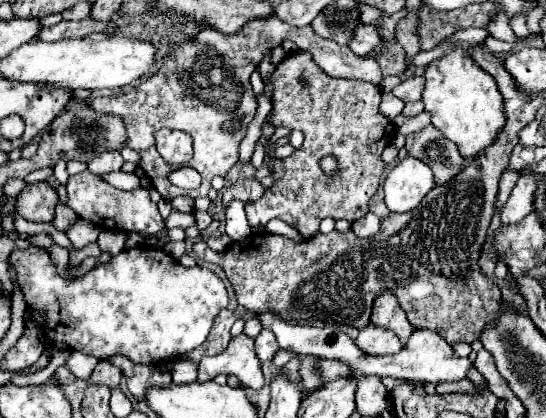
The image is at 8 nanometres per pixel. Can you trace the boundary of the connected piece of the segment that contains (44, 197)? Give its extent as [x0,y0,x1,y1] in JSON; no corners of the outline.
[16,182,58,222]

